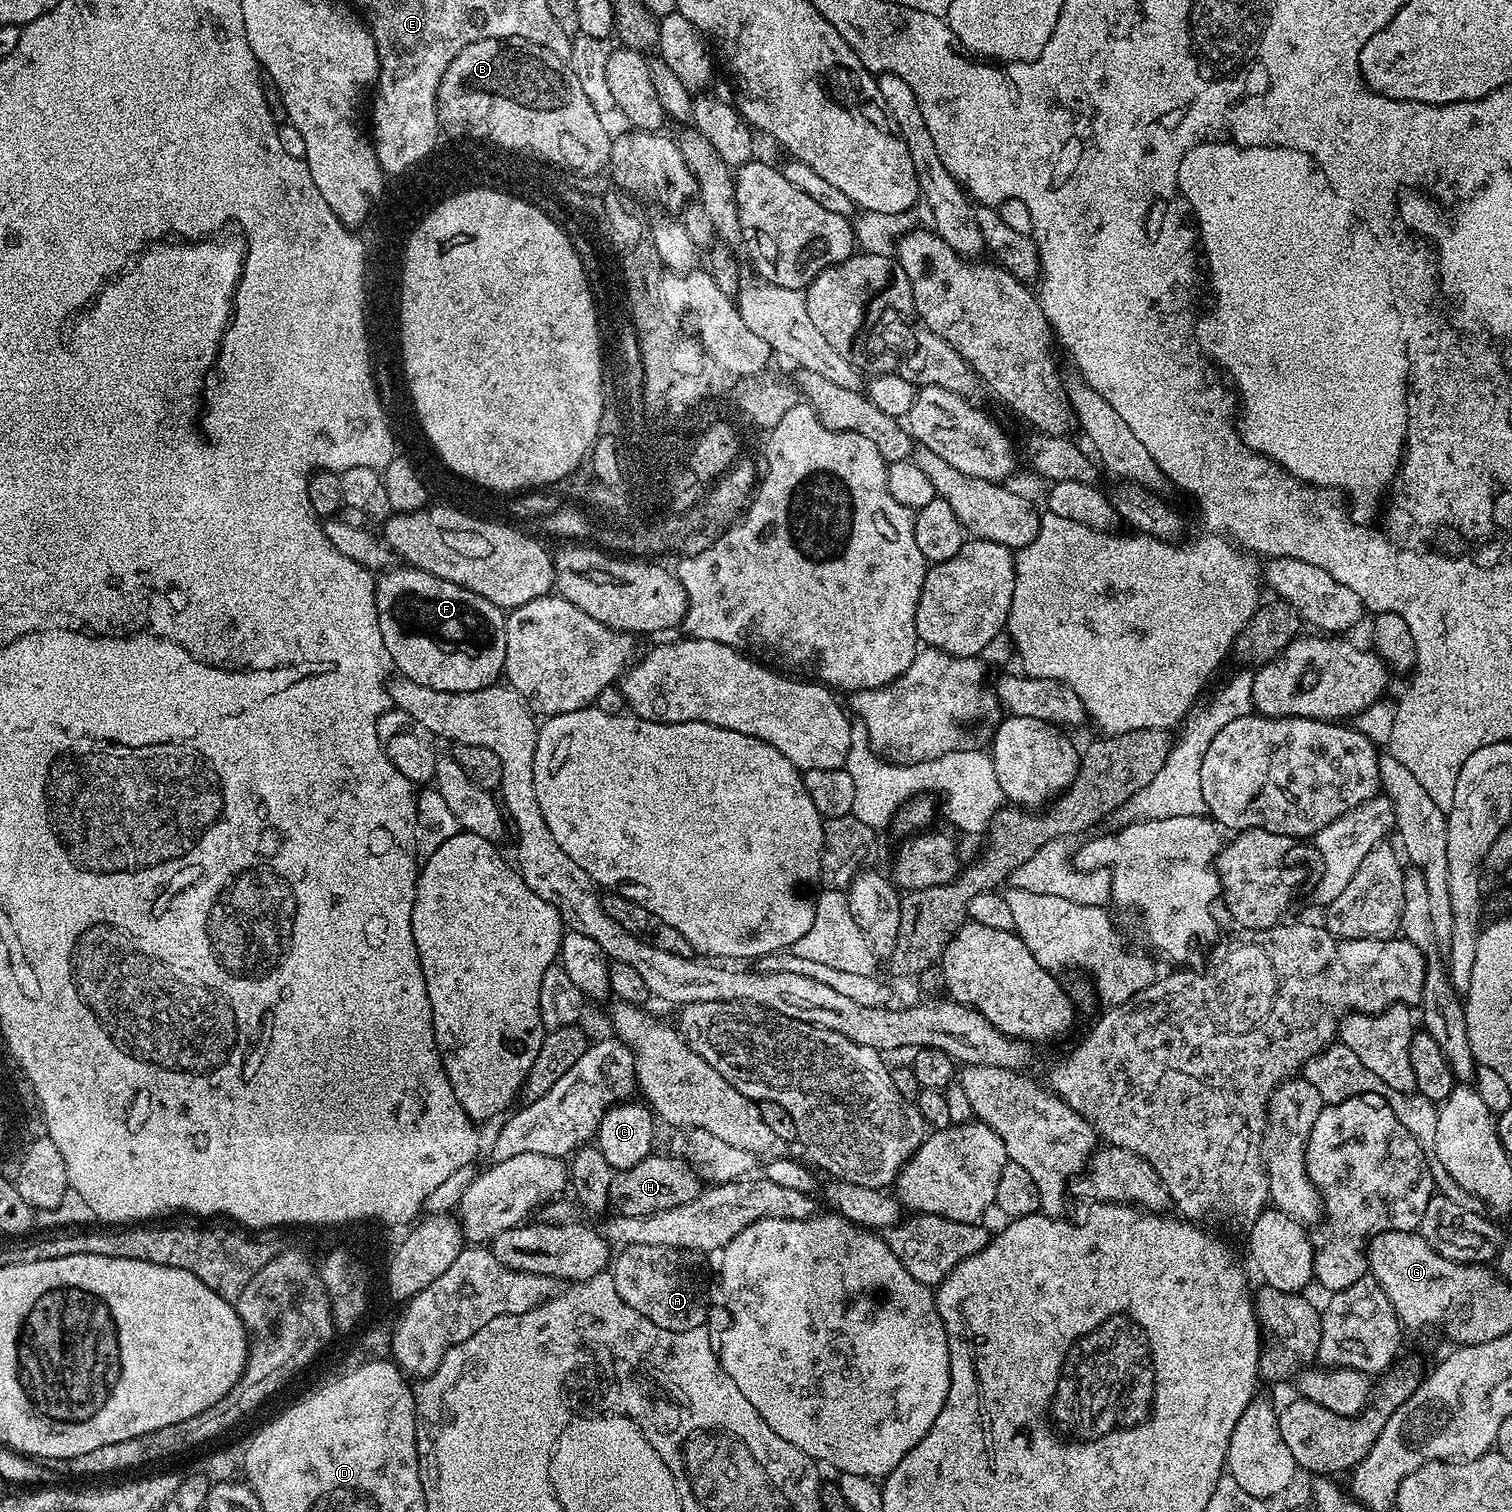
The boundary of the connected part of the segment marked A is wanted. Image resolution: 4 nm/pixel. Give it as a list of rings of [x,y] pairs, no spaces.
[[[625,1244],[610,1264],[614,1290],[630,1310],[650,1318],[654,1326],[671,1332],[685,1332],[701,1327],[704,1321],[704,1288],[700,1285],[700,1268],[691,1251],[666,1246]]]

